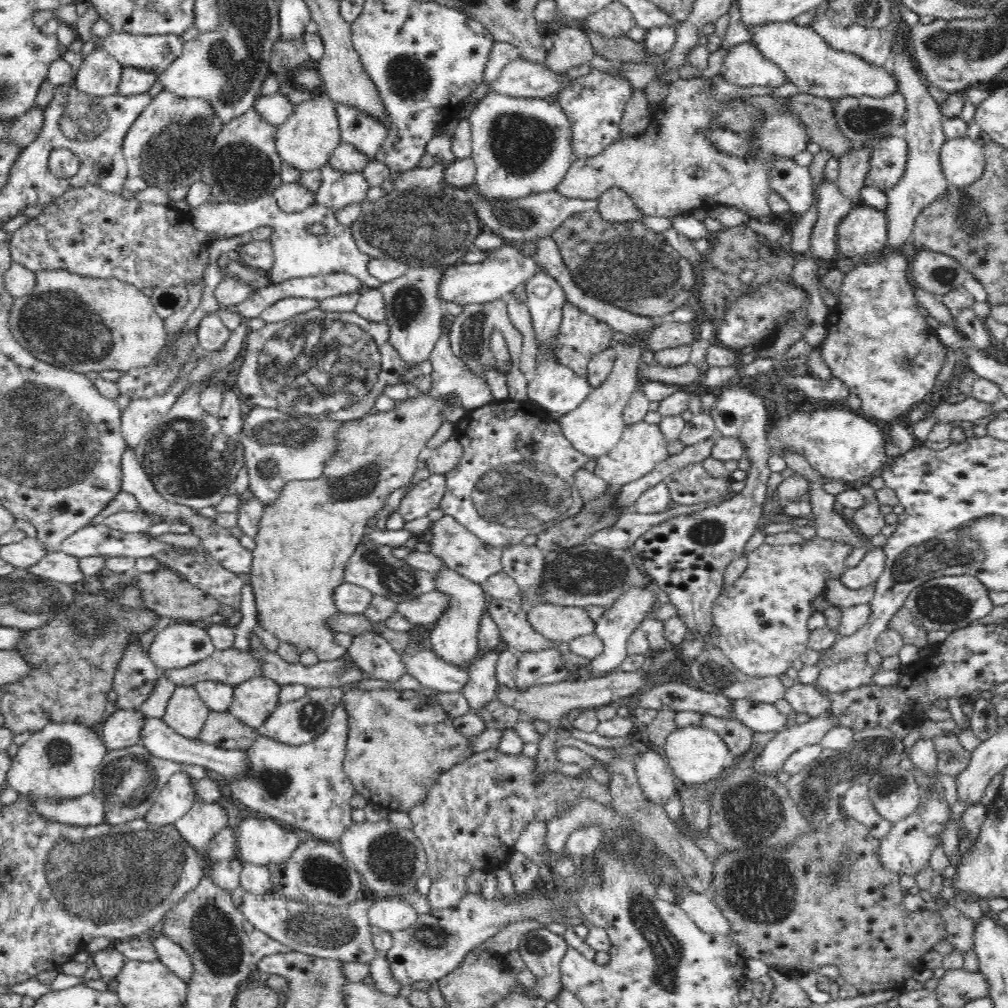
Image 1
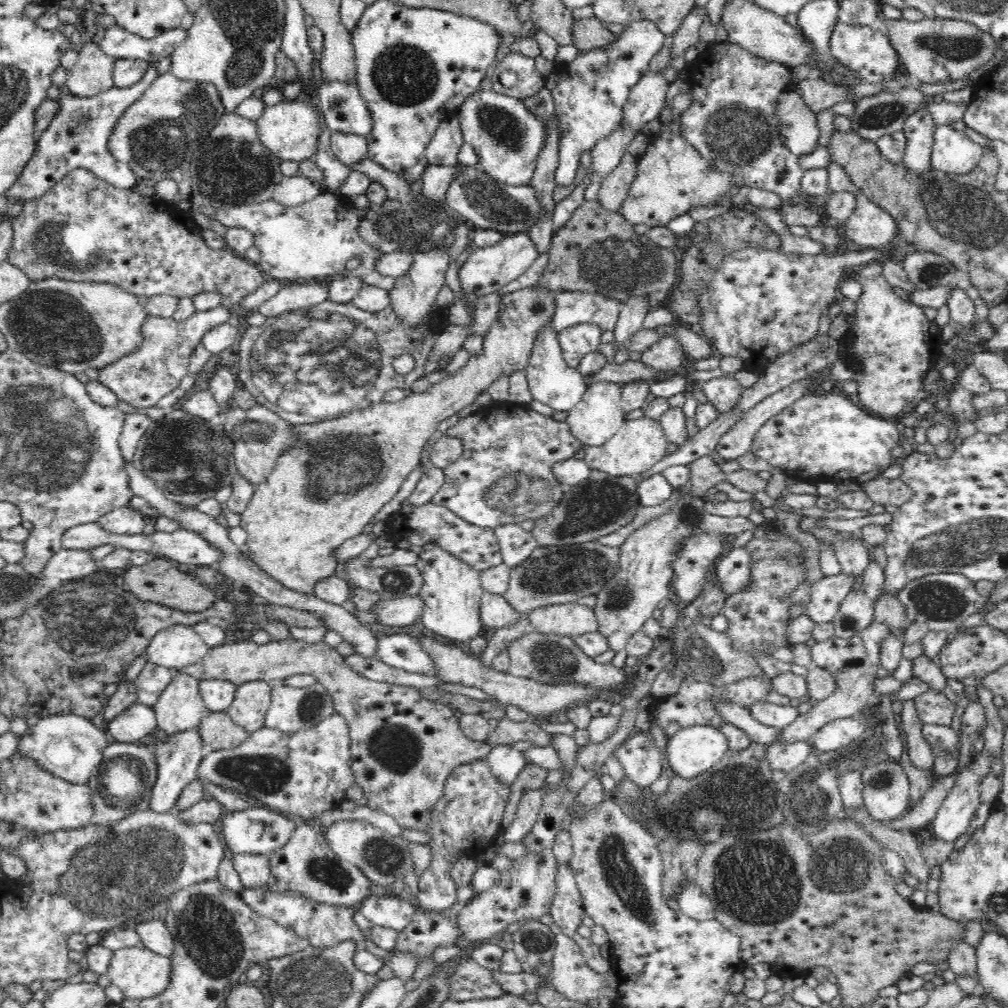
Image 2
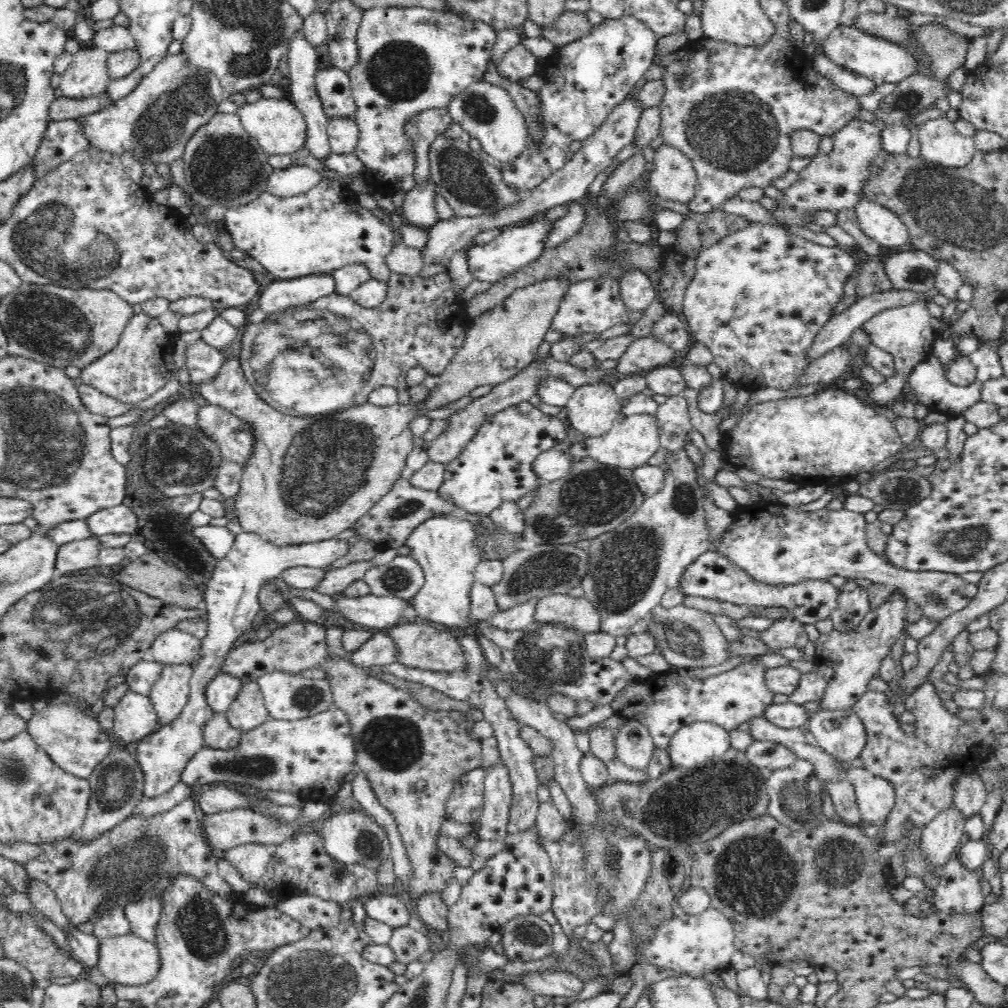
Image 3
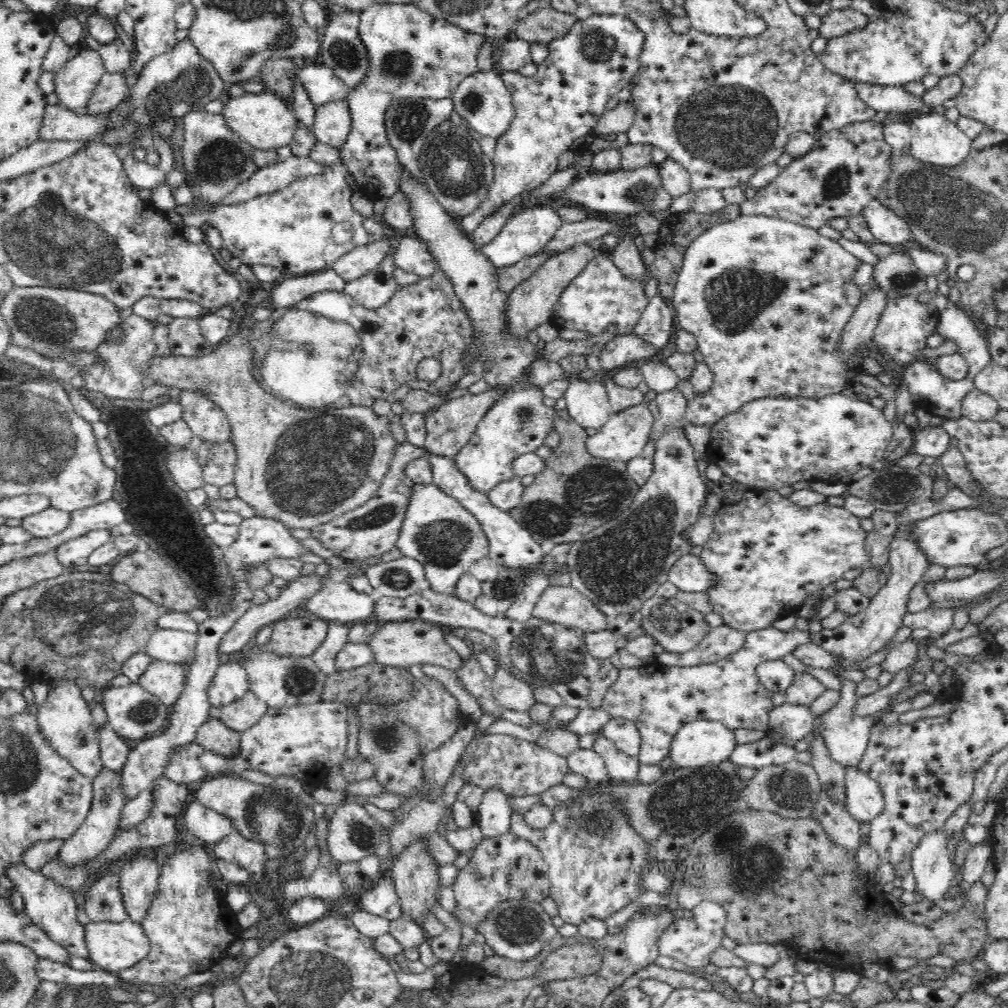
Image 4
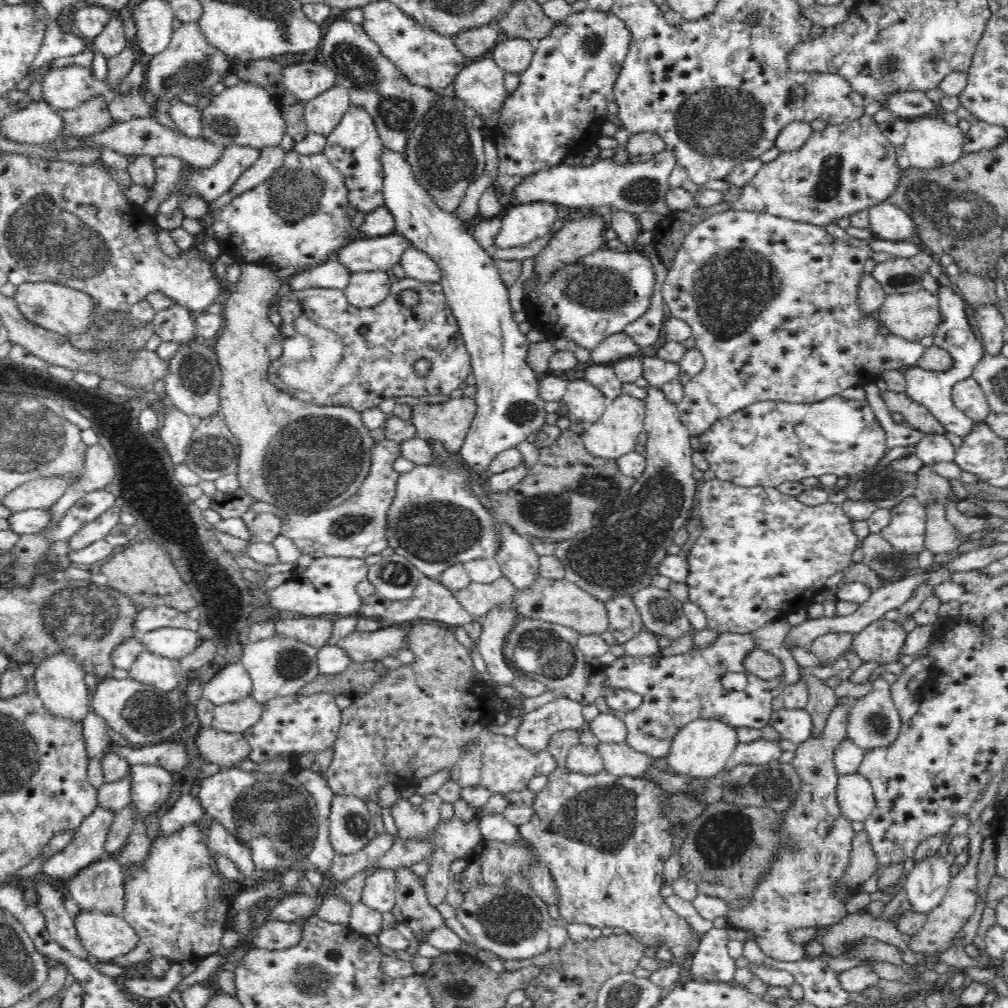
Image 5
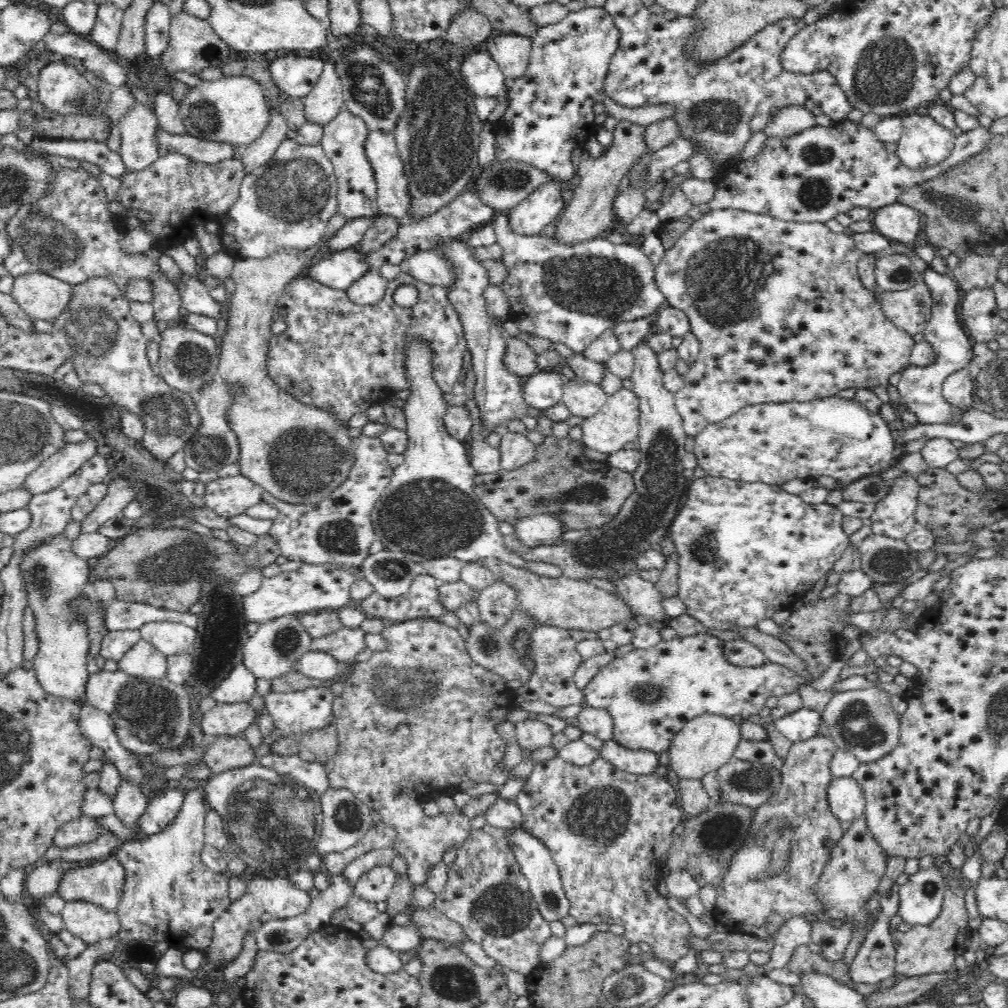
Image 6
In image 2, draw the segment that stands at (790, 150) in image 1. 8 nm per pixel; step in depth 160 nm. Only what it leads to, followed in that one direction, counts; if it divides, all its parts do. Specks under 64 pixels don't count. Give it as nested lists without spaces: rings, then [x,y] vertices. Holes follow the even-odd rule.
[[[784,91],[777,102],[780,110],[780,141],[796,156],[812,152],[820,138],[816,113],[796,91]],[[672,102],[663,106],[659,121],[662,123],[660,136],[648,143],[645,152],[638,156],[636,176],[620,208],[619,213],[629,223],[651,227],[667,226],[670,220],[686,214],[690,208],[718,206],[718,200],[722,198],[741,209],[752,205],[748,199],[748,187],[732,193],[732,175],[728,171],[712,168],[712,163],[686,141],[681,128],[681,114],[674,115]]]

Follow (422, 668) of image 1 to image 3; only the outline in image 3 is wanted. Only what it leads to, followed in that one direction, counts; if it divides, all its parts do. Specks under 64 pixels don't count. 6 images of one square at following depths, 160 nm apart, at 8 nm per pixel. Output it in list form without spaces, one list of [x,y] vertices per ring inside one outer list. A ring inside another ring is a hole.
[[[385,630],[374,631],[372,638],[367,640],[362,646],[348,655],[346,662],[368,670],[372,667],[382,667],[392,664],[398,660],[398,647],[394,643],[392,636]]]

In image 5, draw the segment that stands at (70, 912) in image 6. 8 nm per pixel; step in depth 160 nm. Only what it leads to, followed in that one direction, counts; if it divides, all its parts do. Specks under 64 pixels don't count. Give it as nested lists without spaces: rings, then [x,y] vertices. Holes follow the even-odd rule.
[[[81,910],[74,917],[74,926],[88,955],[99,962],[110,963],[136,949],[139,942],[123,916]]]

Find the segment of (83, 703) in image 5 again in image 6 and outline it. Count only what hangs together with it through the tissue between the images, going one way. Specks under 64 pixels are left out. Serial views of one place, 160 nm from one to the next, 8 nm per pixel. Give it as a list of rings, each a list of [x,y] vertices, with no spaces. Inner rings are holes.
[[[62,534],[48,545],[43,543],[38,549],[26,553],[20,569],[27,602],[36,617],[39,651],[32,661],[38,682],[52,696],[81,702],[90,676],[86,667],[90,639],[86,625],[82,622],[82,611],[75,603],[89,595],[88,580],[92,568],[86,560],[72,552],[72,541]]]

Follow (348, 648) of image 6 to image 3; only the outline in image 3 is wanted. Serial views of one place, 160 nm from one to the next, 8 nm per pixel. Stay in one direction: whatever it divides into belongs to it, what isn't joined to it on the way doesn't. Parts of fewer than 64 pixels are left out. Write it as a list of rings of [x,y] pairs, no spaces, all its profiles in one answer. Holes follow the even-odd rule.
[[[413,618],[409,623],[398,624],[385,630],[392,636],[396,647],[398,647],[398,662],[404,666],[416,667],[432,672],[454,672],[466,670],[466,655],[457,637],[443,628],[427,622],[415,621]]]

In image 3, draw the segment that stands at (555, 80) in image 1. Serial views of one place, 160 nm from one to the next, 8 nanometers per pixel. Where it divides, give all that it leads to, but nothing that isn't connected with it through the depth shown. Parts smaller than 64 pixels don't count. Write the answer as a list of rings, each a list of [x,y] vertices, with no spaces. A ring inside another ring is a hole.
[[[519,43],[502,56],[496,69],[500,76],[509,78],[512,82],[520,83],[520,80],[536,74],[540,63],[537,58]]]

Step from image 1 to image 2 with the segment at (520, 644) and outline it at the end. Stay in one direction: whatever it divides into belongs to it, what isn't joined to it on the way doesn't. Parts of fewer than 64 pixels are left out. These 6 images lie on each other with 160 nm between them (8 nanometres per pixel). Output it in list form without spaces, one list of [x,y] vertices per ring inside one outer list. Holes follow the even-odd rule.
[[[488,591],[482,593],[480,613],[486,631],[502,628],[502,626],[512,626],[523,616],[512,608],[504,595]]]

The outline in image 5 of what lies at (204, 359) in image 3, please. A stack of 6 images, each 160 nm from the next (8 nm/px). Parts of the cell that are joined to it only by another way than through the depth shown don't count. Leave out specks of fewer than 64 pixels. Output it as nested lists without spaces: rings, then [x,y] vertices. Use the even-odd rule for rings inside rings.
[[[173,304],[166,310],[154,314],[151,323],[155,333],[164,342],[176,342],[179,346],[198,338],[195,314],[190,309]]]

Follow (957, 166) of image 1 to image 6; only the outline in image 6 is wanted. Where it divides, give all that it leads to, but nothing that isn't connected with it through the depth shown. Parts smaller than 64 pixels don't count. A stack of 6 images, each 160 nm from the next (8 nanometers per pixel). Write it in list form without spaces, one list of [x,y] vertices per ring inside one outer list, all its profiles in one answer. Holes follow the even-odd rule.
[[[905,113],[903,134],[897,143],[896,155],[909,169],[930,168],[950,156],[957,136],[937,124],[931,116]]]

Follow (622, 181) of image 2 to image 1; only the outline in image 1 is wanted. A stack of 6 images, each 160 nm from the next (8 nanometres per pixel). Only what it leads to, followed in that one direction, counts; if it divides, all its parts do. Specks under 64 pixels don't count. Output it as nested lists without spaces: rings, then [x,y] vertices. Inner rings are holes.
[[[634,89],[620,123],[621,136],[637,138],[648,132],[652,124],[652,114],[644,90]],[[612,187],[600,196],[597,211],[606,222],[636,222],[646,218],[646,215],[636,208],[634,199],[618,187]]]

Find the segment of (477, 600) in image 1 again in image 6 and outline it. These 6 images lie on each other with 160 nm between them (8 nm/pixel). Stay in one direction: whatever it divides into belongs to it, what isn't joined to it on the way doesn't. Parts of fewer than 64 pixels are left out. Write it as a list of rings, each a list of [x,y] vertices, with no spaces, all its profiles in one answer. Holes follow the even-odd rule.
[[[408,336],[406,340],[406,377],[410,381],[411,395],[399,403],[406,415],[406,433],[410,446],[404,452],[403,464],[393,469],[390,484],[384,490],[375,508],[371,512],[376,541],[380,541],[385,549],[404,551],[406,558],[420,564],[426,560],[450,556],[469,563],[482,558],[498,558],[502,562],[518,568],[527,568],[527,562],[513,554],[504,544],[503,535],[499,532],[499,519],[478,499],[475,494],[474,478],[477,473],[469,460],[467,443],[462,443],[448,434],[443,416],[449,409],[444,399],[444,391],[436,384],[432,376],[433,352],[419,336]]]

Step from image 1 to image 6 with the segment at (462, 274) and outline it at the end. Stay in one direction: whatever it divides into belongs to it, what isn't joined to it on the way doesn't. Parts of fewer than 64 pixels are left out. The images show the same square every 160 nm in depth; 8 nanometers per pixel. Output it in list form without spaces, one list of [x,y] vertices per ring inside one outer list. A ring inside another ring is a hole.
[[[557,180],[546,182],[509,210],[510,226],[522,236],[536,236],[559,218],[567,199],[562,184]]]

